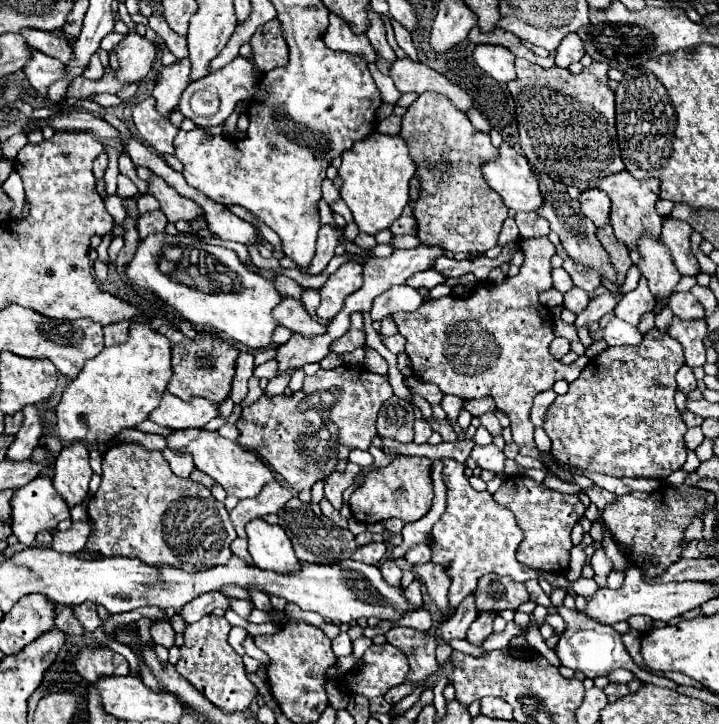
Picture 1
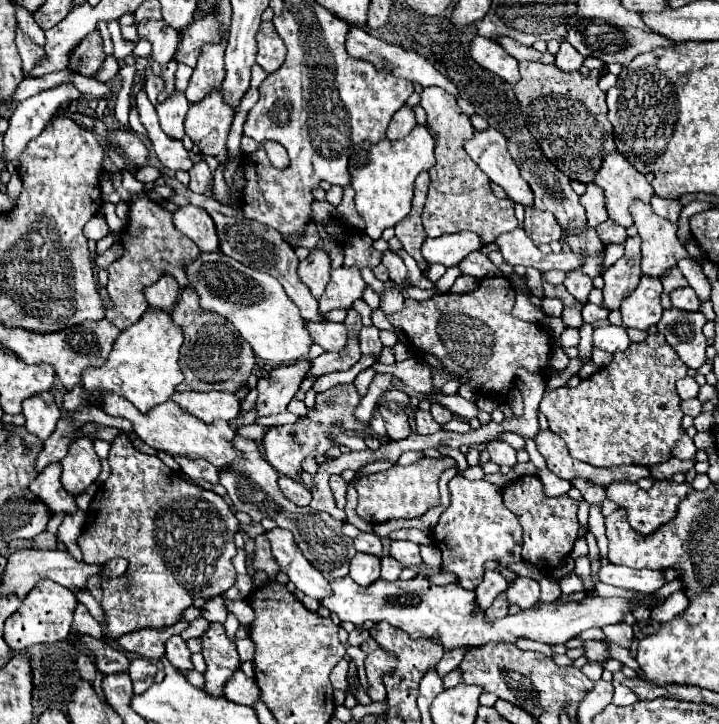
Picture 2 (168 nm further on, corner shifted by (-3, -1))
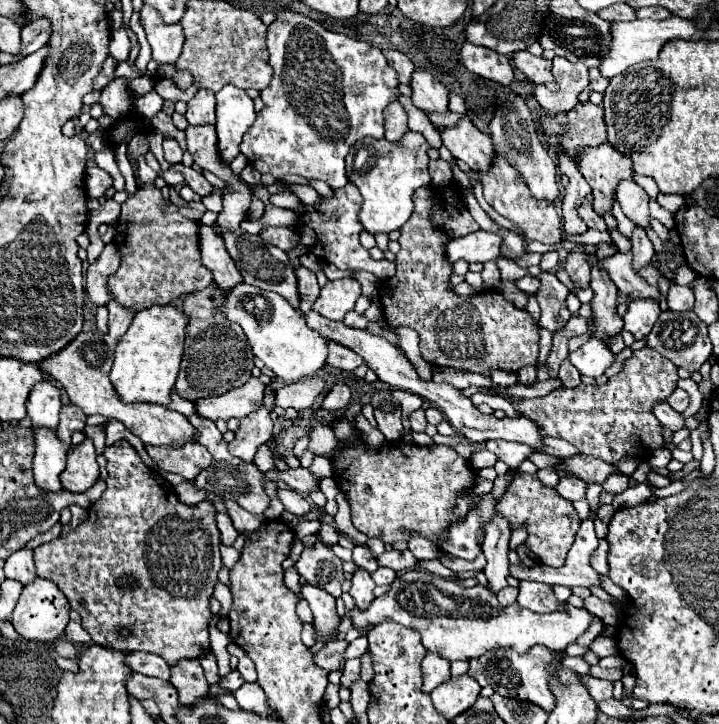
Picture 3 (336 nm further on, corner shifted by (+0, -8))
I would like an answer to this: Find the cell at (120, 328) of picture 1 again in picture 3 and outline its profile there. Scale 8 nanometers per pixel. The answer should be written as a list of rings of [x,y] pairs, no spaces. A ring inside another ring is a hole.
[[[145,184],[121,204],[115,230],[113,242],[119,246],[121,266],[109,276],[109,288],[117,302],[135,310],[145,310],[171,304],[183,294],[203,290],[213,282],[211,270],[201,264],[199,224],[181,216],[177,206],[165,204],[155,184]]]

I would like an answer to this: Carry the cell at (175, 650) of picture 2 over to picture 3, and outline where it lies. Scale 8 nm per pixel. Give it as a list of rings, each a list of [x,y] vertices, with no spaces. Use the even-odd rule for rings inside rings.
[[[183,660],[183,664],[171,668],[171,684],[177,688],[179,704],[183,704],[183,708],[191,708],[209,694],[203,668],[195,660]]]

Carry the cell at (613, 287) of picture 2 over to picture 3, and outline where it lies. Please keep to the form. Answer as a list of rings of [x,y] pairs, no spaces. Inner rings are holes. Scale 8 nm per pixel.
[[[635,226],[635,230],[633,230],[631,244],[633,244],[633,268],[639,270],[639,268],[643,268],[643,264],[651,262],[655,250],[653,250],[651,240],[643,232],[643,228],[639,228],[639,226]]]

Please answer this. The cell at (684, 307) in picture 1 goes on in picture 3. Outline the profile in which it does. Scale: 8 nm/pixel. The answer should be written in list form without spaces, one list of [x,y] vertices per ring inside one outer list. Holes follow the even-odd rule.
[[[671,284],[669,292],[667,292],[667,304],[669,304],[669,308],[671,308],[671,310],[675,310],[675,312],[693,310],[693,304],[695,304],[693,290],[691,290],[689,286]]]

